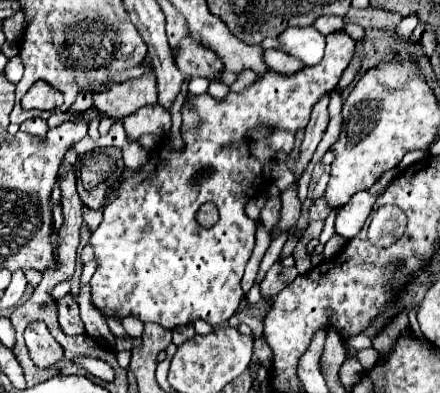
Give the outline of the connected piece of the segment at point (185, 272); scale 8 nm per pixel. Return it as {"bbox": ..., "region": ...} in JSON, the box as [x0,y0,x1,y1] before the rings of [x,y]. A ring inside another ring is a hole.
{"bbox":[90,33,356,331],"region":[[[332,33],[326,37],[324,59],[314,67],[304,67],[290,77],[268,71],[244,93],[230,93],[222,103],[212,99],[208,93],[192,97],[190,107],[182,109],[182,139],[186,149],[174,153],[162,141],[142,169],[126,169],[124,181],[118,183],[116,189],[108,191],[110,201],[104,205],[104,221],[90,237],[90,245],[94,247],[98,259],[98,271],[90,281],[92,305],[104,317],[114,315],[122,321],[124,317],[134,315],[140,321],[152,321],[172,331],[174,327],[194,323],[196,319],[202,319],[212,327],[220,327],[236,313],[240,301],[244,299],[240,279],[252,255],[256,231],[256,221],[246,217],[244,205],[248,199],[264,191],[268,183],[272,183],[270,169],[274,165],[276,151],[292,151],[296,129],[304,129],[316,101],[334,91],[340,75],[354,55],[354,45],[356,43],[346,33]],[[256,125],[270,125],[274,133],[268,139],[252,141],[246,133]],[[206,201],[212,201],[220,213],[220,221],[210,229],[200,227],[194,219],[196,211]]]}

